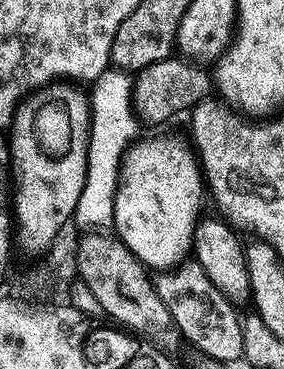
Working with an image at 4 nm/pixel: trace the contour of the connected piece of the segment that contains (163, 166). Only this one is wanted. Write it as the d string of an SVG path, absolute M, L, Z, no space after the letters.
M141 141L135 144L127 156L122 180L116 190L116 202L113 203L112 225L114 230L116 229L118 241L124 244L143 266L152 271L163 271L179 265L193 252L196 213L200 209L200 196L203 193L205 196L206 187L195 162L192 163L184 153L175 153L170 142Z

